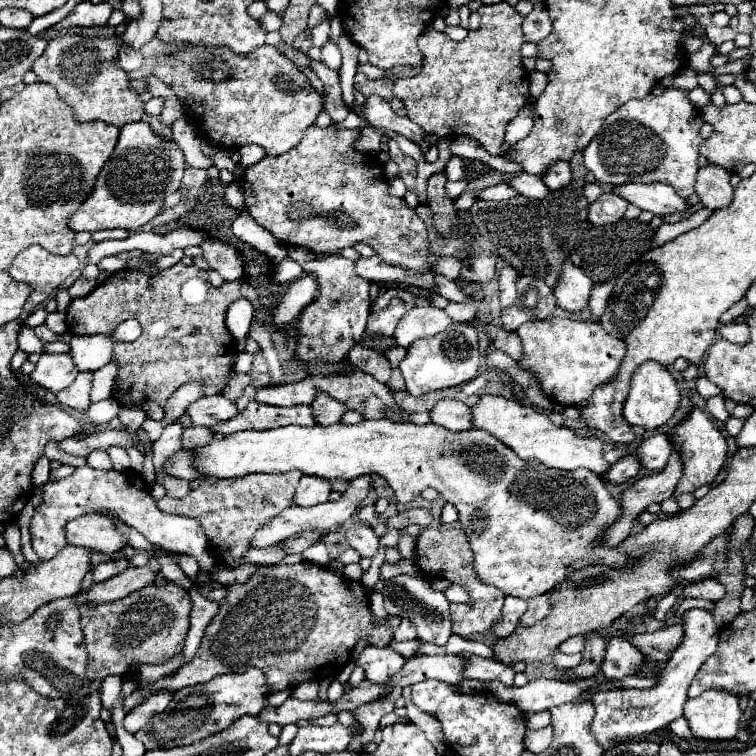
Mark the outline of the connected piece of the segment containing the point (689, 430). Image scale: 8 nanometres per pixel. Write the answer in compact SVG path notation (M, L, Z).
M693 406L685 414L685 418L671 428L671 440L677 448L677 454L683 464L683 476L679 478L679 484L677 484L673 496L677 498L679 494L695 492L703 484L711 484L715 480L717 472L723 468L725 458L727 458L727 442L725 442L723 434L715 428L711 418L701 408Z

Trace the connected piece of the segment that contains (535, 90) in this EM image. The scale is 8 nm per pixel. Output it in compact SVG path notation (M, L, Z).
M533 70L533 72L529 72L529 80L531 80L531 96L537 98L543 92L545 84L547 84L547 75Z

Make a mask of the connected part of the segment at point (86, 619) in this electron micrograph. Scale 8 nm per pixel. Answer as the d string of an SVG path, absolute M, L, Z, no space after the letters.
M175 584L167 586L145 586L121 600L107 604L83 604L81 608L81 626L87 644L87 678L105 678L109 674L125 676L129 674L131 664L159 664L169 660L183 648L183 640L189 630L189 610L191 600L187 590Z

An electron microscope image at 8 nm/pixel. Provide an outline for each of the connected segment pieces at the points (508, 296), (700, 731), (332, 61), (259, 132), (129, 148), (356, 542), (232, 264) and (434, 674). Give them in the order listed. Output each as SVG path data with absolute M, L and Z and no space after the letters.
M503 268L499 274L499 290L501 290L501 308L511 306L517 298L517 286L515 286L517 270L515 268Z
M707 690L685 702L685 718L695 738L701 740L731 740L737 736L741 720L739 698L733 694Z
M331 40L321 48L321 62L327 64L329 68L337 70L337 72L341 68L341 52L339 52L339 48Z
M189 44L167 58L161 58L155 66L155 76L173 88L179 98L191 98L205 102L207 114L197 122L203 138L211 144L227 150L235 150L245 144L259 144L269 156L279 156L297 146L303 132L317 120L325 104L325 94L317 92L309 78L287 60L275 46L261 46L249 54L235 54L227 46L195 46Z
M147 122L125 124L119 134L119 142L99 172L95 190L85 200L85 206L73 214L69 226L75 232L97 232L111 228L139 230L165 210L163 198L169 192L181 188L185 170L185 156L175 140L163 140Z
M357 522L347 528L347 540L349 546L355 548L363 558L373 558L379 550L379 538L375 536L373 528Z
M207 238L201 246L203 258L223 276L225 282L239 282L243 278L243 262L239 252L220 240Z
M417 656L417 658L407 658L405 666L393 676L389 682L389 688L395 686L409 686L421 680L437 678L441 682L449 684L459 684L465 680L465 668L467 660L463 656Z

